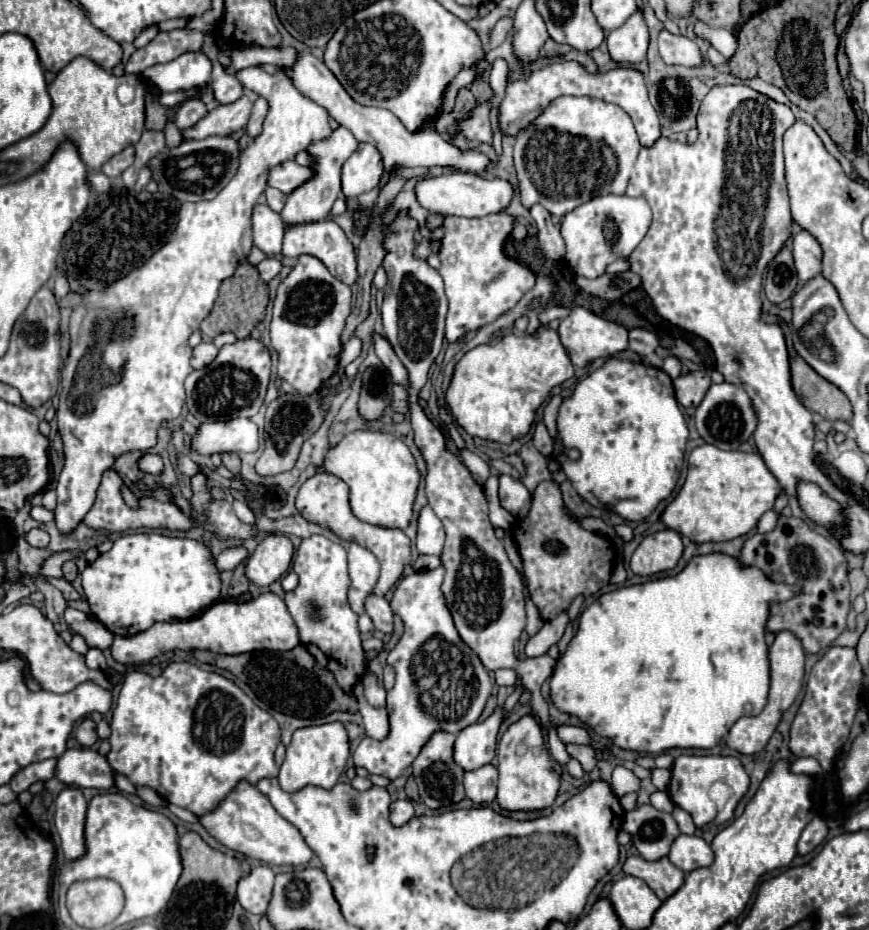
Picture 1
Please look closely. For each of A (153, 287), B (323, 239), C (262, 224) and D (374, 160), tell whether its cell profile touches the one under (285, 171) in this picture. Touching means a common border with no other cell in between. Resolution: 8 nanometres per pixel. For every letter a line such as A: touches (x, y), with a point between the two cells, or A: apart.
A: touches (274, 167)
B: apart
C: apart
D: apart

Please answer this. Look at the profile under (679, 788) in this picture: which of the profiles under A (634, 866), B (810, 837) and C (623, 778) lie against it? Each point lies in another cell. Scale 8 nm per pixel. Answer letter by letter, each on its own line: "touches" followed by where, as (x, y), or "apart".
A: apart
B: apart
C: apart

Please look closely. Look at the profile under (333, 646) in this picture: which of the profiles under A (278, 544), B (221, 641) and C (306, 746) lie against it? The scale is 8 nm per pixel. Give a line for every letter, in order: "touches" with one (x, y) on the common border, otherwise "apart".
A: touches (292, 560)
B: touches (293, 620)
C: apart

